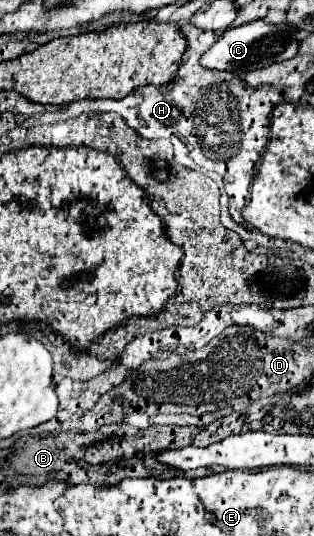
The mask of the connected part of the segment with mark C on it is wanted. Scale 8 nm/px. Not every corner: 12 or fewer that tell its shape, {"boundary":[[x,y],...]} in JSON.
{"boundary":[[258,19],[222,37],[200,65],[246,73],[292,59],[298,39]]}

